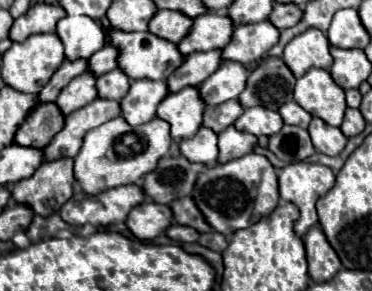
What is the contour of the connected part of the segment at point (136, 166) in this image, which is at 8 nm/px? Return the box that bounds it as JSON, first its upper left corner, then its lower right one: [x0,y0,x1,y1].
[74,116,172,194]

